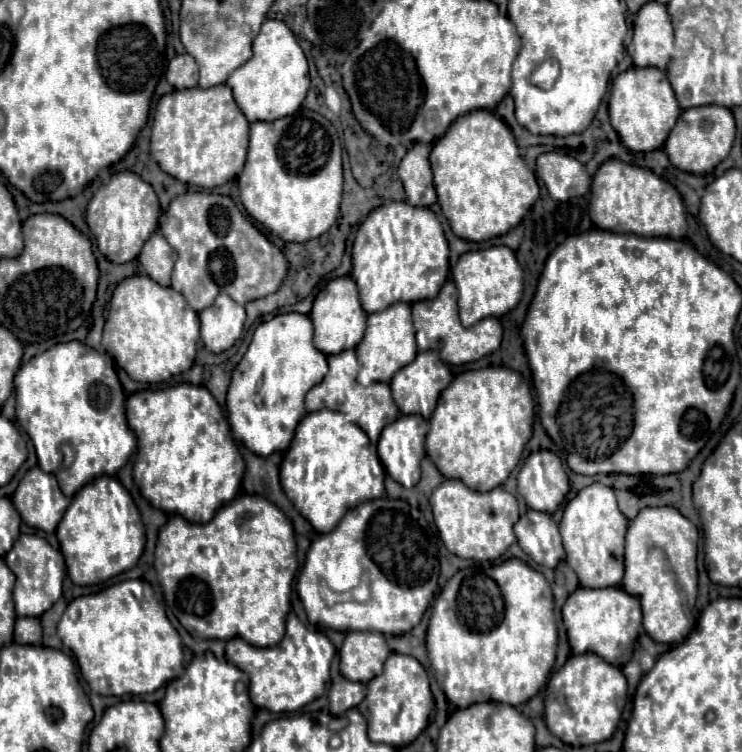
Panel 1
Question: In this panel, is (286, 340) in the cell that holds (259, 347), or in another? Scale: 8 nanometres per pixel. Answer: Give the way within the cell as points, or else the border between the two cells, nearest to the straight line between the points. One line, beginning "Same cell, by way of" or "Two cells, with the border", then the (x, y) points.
Same cell, by way of (273, 326)

